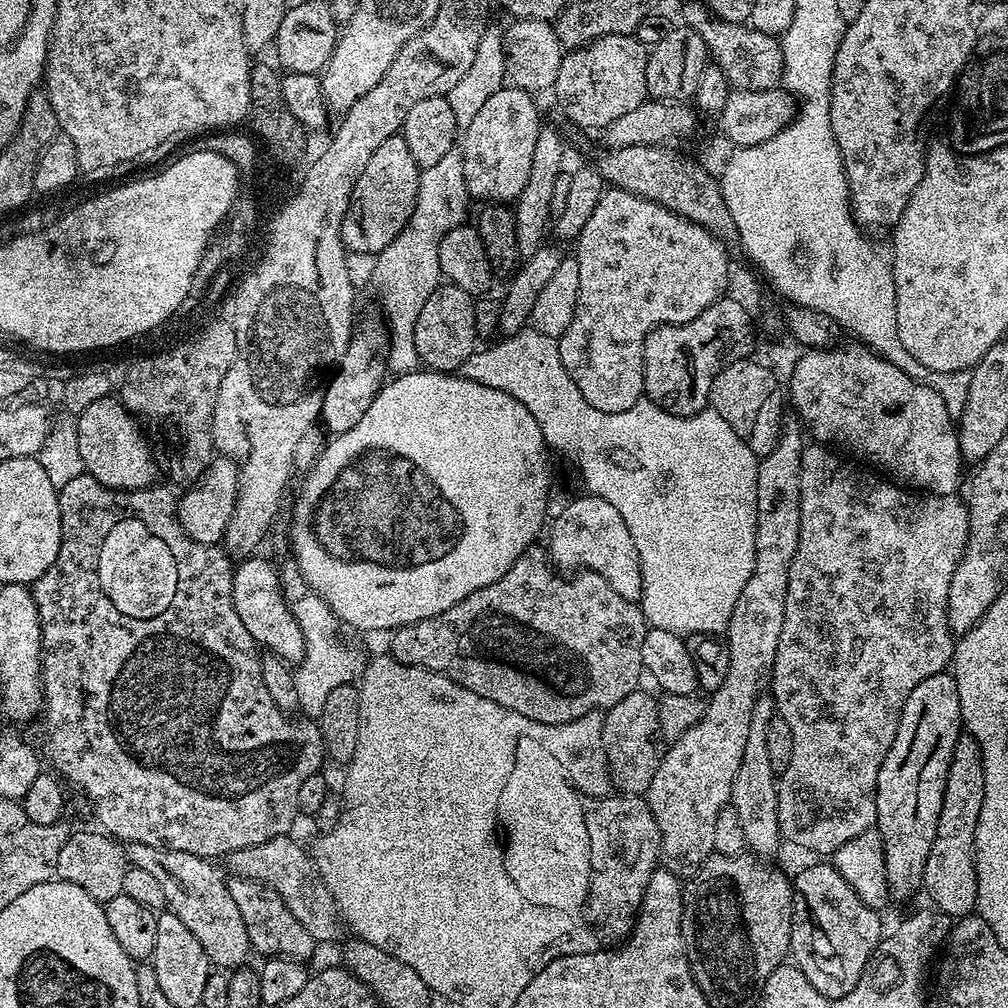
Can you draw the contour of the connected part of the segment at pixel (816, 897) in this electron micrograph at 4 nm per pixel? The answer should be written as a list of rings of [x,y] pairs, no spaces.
[[[831,863],[812,864],[794,876],[790,956],[814,990],[832,1000],[854,990],[872,958],[872,951],[885,935],[880,916],[877,909],[866,906],[862,898],[850,890],[850,882],[846,882]]]

